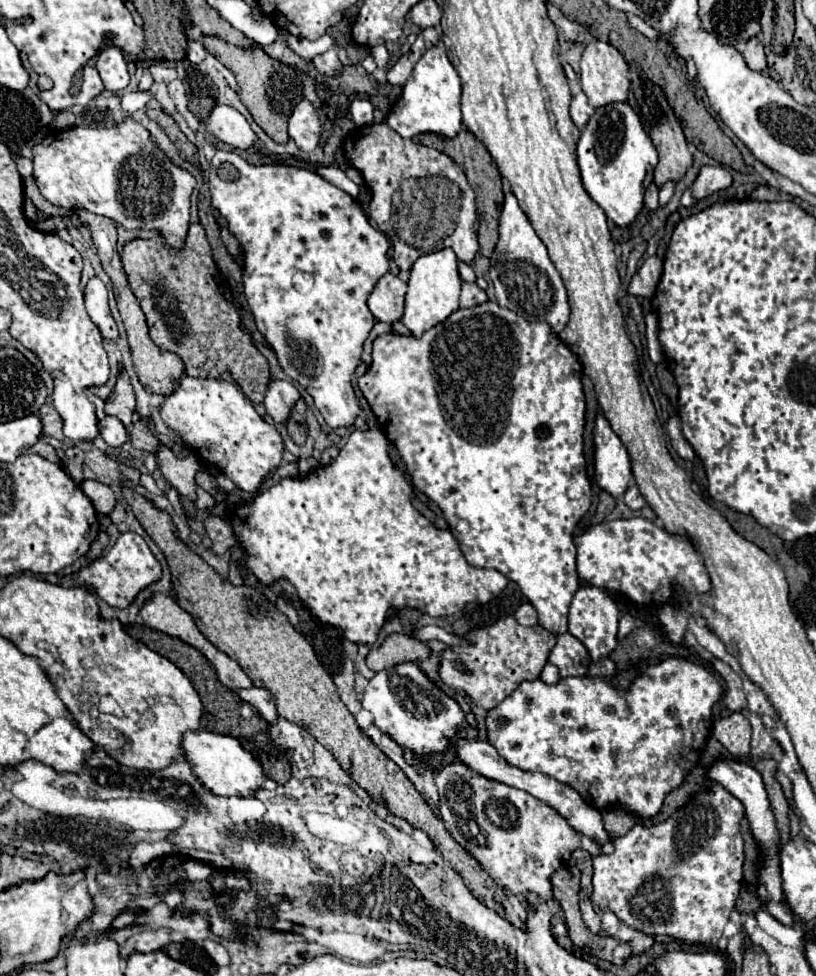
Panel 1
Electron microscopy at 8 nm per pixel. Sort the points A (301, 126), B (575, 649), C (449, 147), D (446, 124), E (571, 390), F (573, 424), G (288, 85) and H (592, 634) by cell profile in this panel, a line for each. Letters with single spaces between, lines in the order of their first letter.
A
B
C
D
E F
G
H

